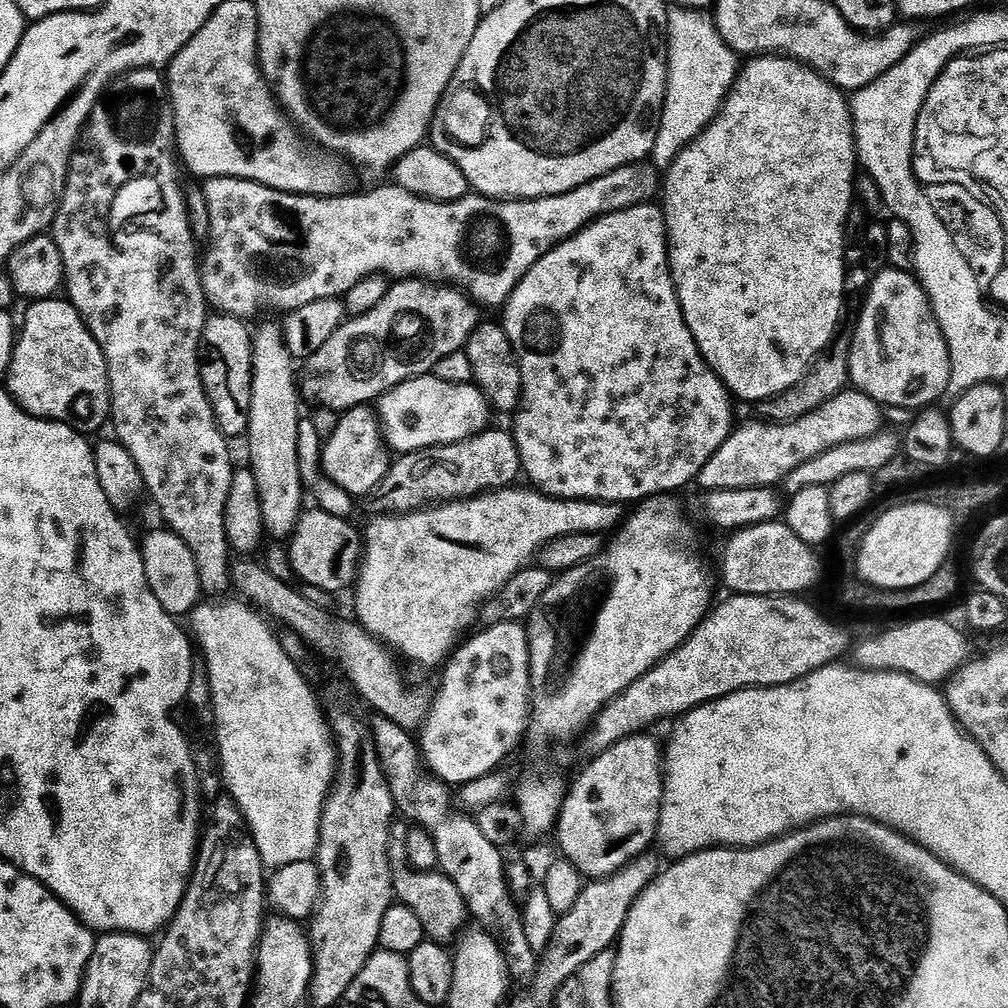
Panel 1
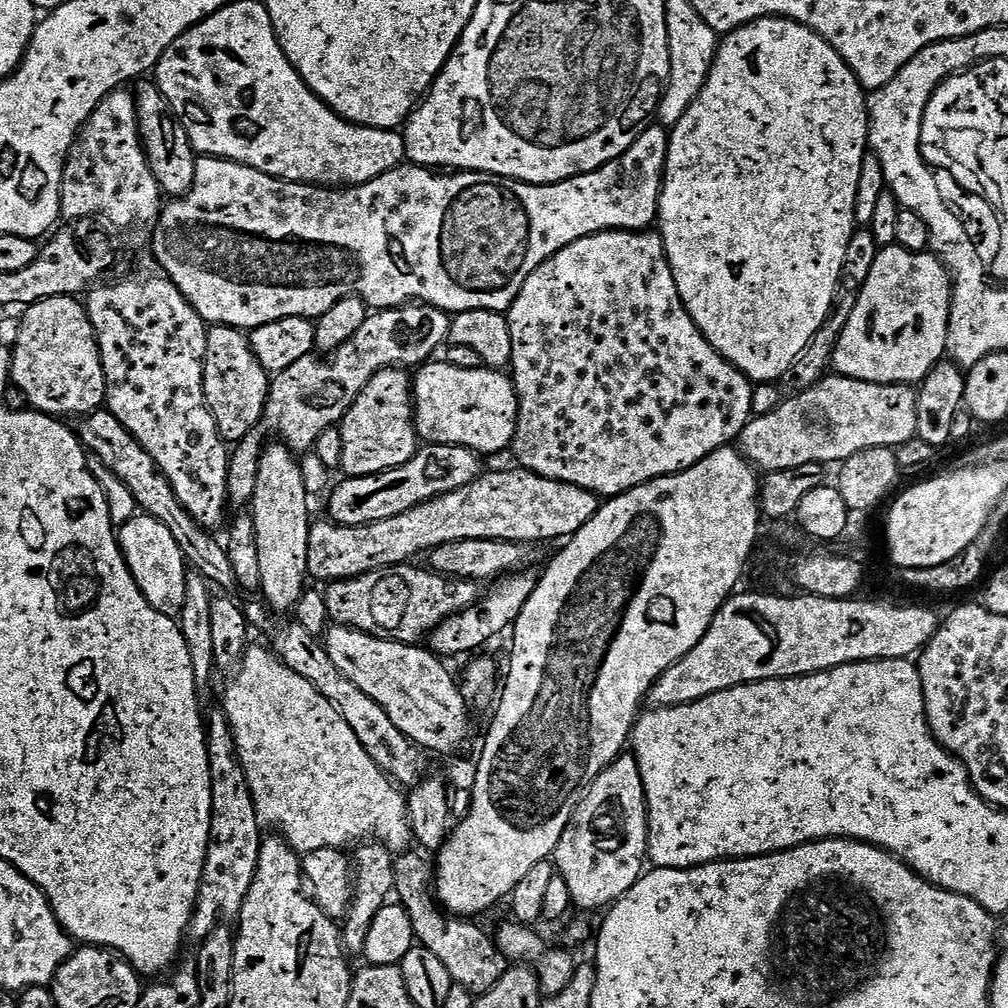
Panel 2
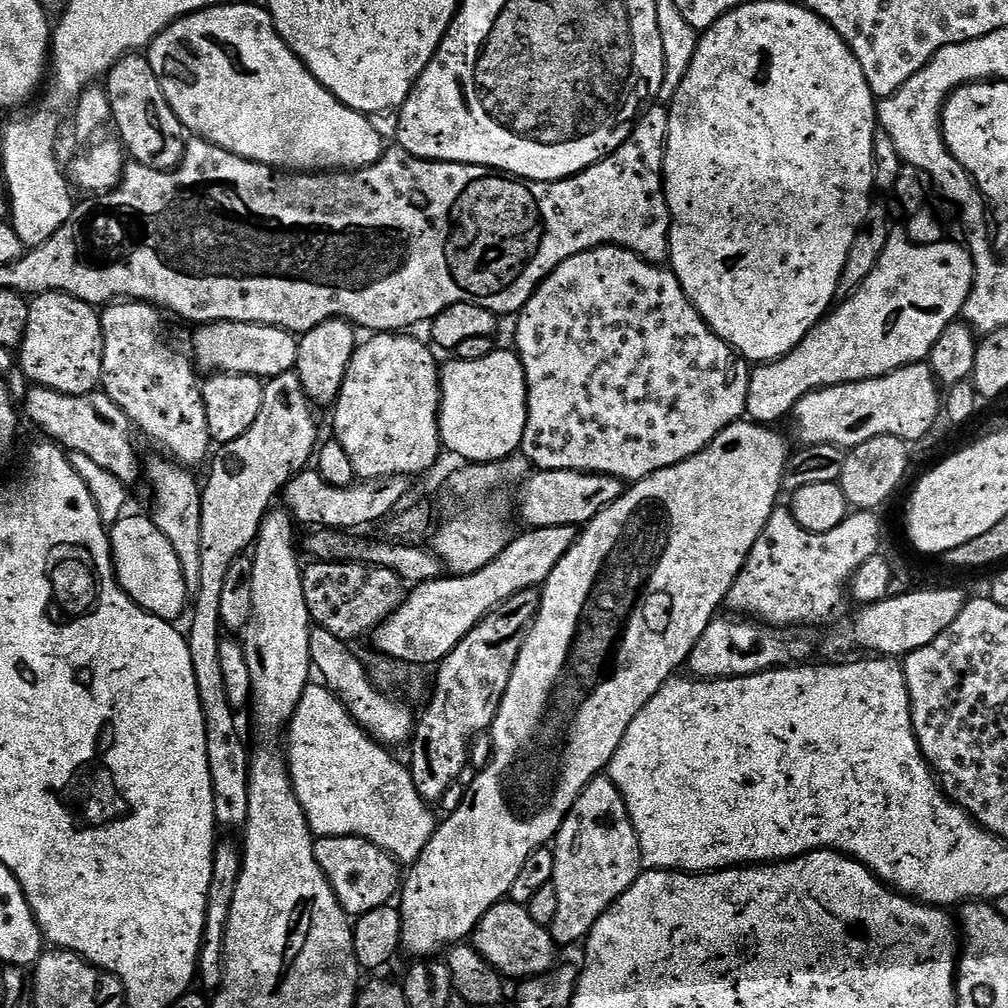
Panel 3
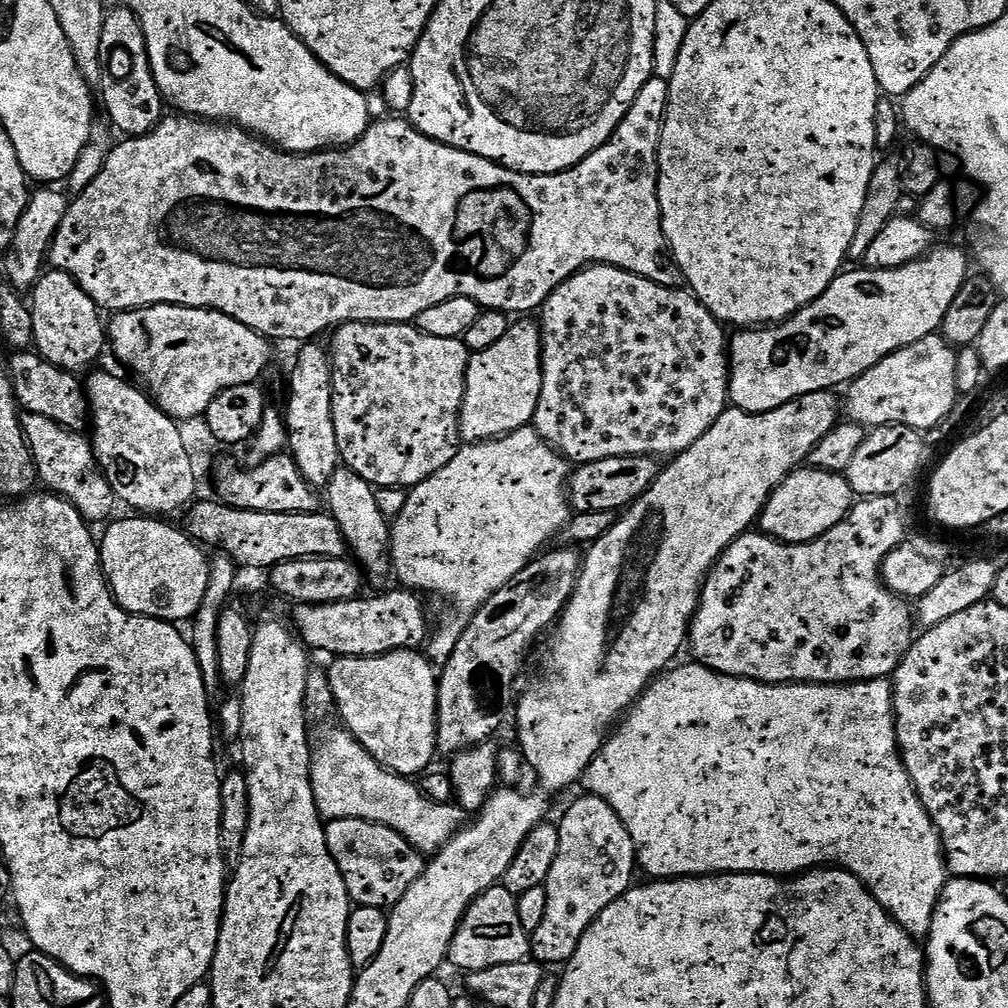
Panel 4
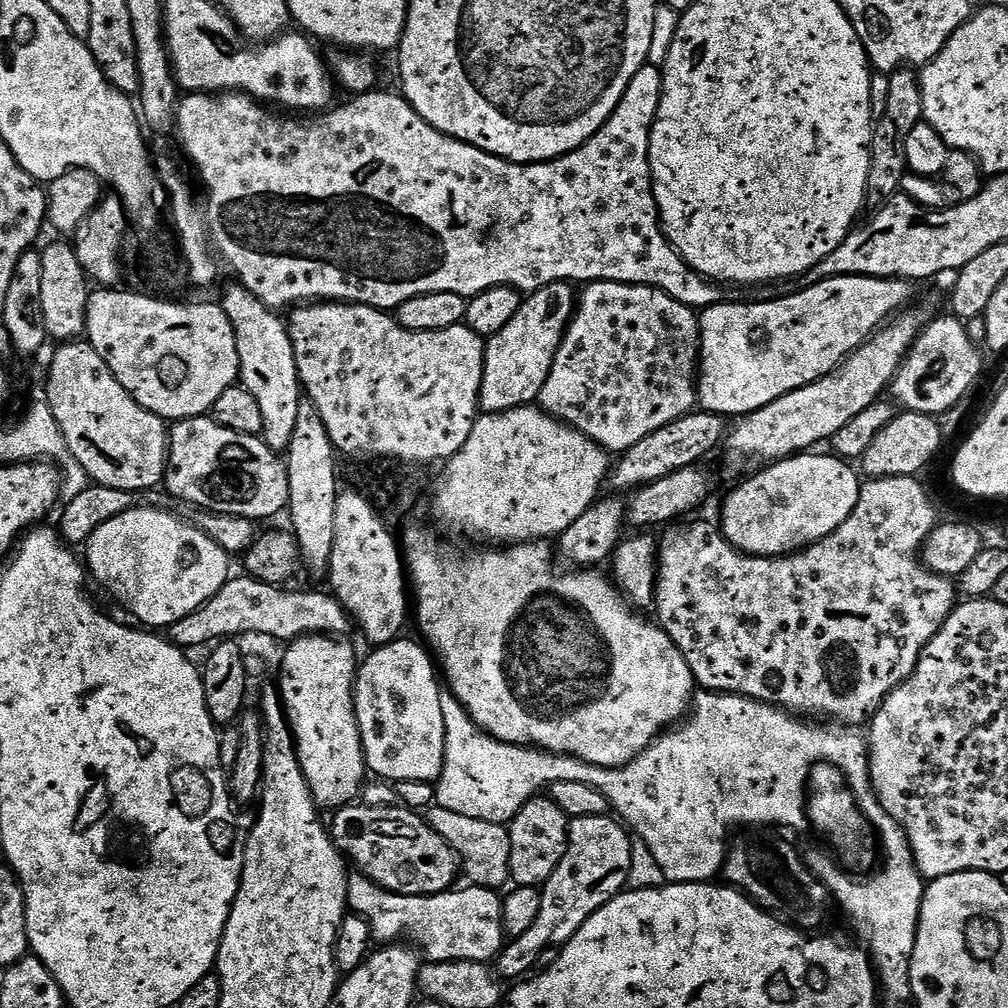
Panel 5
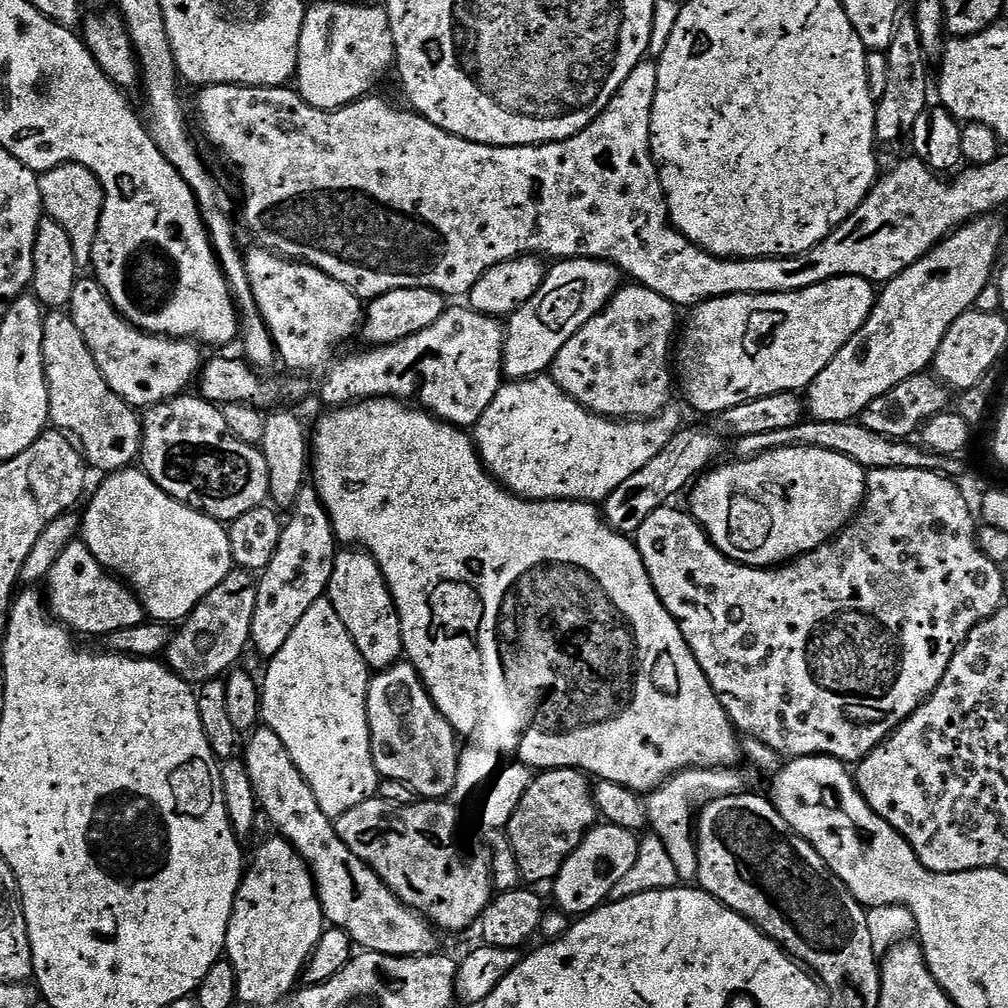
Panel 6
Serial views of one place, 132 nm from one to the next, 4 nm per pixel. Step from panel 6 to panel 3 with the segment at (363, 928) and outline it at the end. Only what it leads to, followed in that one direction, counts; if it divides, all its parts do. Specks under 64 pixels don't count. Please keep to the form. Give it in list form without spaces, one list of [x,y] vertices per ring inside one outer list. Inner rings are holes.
[[[501,902],[492,907],[478,922],[476,931],[470,937],[475,949],[482,958],[504,978],[513,976],[516,982],[530,976],[545,976],[557,967],[558,945],[552,939],[551,931],[545,925],[530,918],[527,907],[522,904]]]

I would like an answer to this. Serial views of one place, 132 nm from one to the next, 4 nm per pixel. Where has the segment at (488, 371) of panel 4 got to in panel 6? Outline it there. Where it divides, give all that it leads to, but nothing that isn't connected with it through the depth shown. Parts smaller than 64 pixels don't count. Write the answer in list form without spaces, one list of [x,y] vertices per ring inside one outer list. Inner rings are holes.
[[[562,260],[553,263],[547,269],[542,286],[534,298],[530,298],[519,310],[512,313],[506,320],[506,331],[504,334],[504,376],[509,381],[529,380],[531,376],[547,373],[551,369],[554,358],[594,314],[602,311],[611,302],[613,296],[622,287],[622,273],[615,264],[607,264],[605,260]]]

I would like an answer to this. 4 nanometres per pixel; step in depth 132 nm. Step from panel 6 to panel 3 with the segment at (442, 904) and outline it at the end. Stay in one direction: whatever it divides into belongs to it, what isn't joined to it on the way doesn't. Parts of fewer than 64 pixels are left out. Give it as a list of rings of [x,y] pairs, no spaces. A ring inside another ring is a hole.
[[[321,836],[313,843],[312,849],[322,874],[330,882],[338,902],[344,907],[349,917],[359,918],[370,910],[391,905],[397,899],[402,888],[401,865],[395,856],[391,856],[386,850],[374,846],[366,838],[361,836]]]

